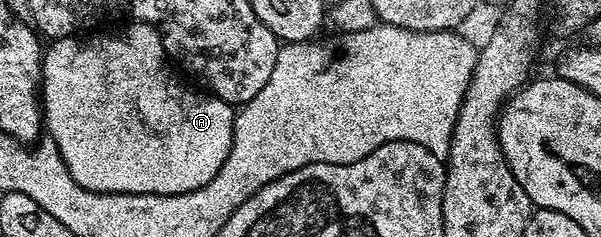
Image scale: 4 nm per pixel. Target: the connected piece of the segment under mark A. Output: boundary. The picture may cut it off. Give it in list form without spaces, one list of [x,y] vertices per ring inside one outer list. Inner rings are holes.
[[[131,23],[128,26],[120,37],[103,37],[100,41],[87,41],[84,45],[74,36],[60,37],[52,40],[48,44],[51,45],[48,49],[46,46],[41,57],[43,62],[41,117],[45,122],[45,133],[55,140],[55,145],[59,148],[59,157],[63,160],[64,167],[62,166],[62,168],[65,170],[66,176],[90,193],[159,193],[161,195],[191,193],[195,189],[200,189],[205,183],[209,183],[213,179],[213,175],[217,175],[217,171],[225,163],[231,150],[236,110],[229,101],[223,101],[214,95],[202,97],[201,94],[194,93],[193,90],[186,89],[183,85],[178,85],[167,74],[168,62],[165,60],[163,44],[158,39],[151,39],[147,45],[148,26],[142,23]]]

